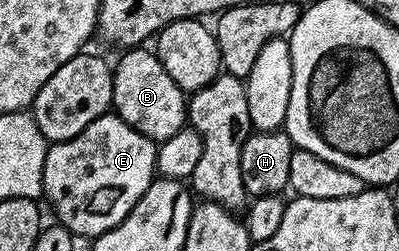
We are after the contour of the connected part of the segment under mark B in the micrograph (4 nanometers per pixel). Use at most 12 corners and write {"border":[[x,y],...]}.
{"border":[[155,51],[112,70],[112,108],[159,142],[186,127],[186,94]]}

